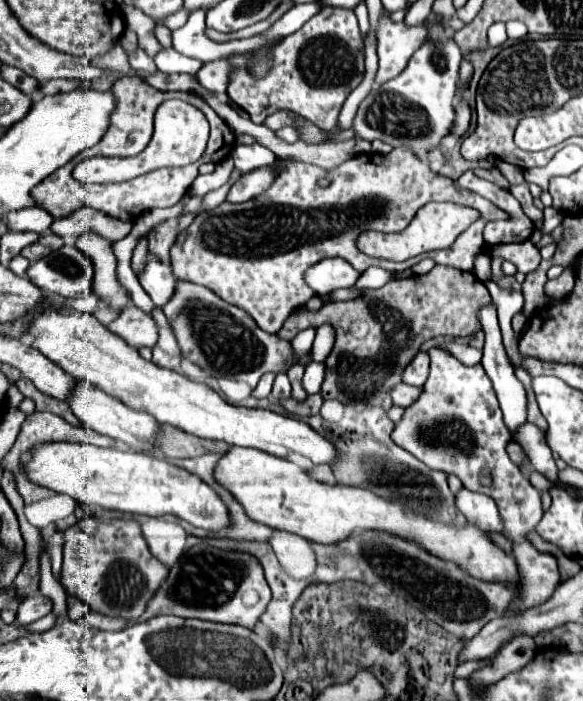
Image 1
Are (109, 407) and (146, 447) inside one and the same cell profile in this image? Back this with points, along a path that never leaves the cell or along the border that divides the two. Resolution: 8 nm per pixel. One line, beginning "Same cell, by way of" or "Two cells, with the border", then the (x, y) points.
Same cell, by way of (118, 431)

